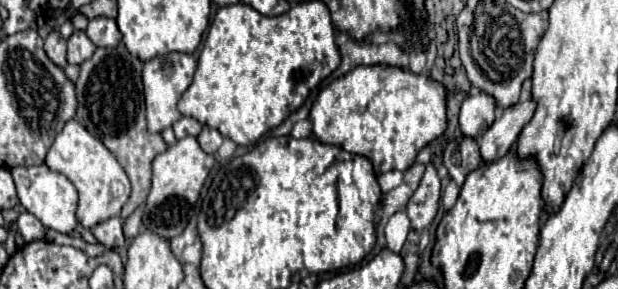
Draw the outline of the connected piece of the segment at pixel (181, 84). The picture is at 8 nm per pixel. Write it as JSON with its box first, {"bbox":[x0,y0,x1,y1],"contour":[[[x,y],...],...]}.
{"bbox":[142,54,197,134],"contour":[[[165,54],[159,58],[153,58],[143,64],[142,83],[144,88],[145,110],[147,110],[147,128],[151,134],[163,132],[163,128],[175,124],[181,118],[181,112],[177,110],[177,102],[181,94],[189,88],[193,74],[197,70],[197,62],[189,54]]]}

